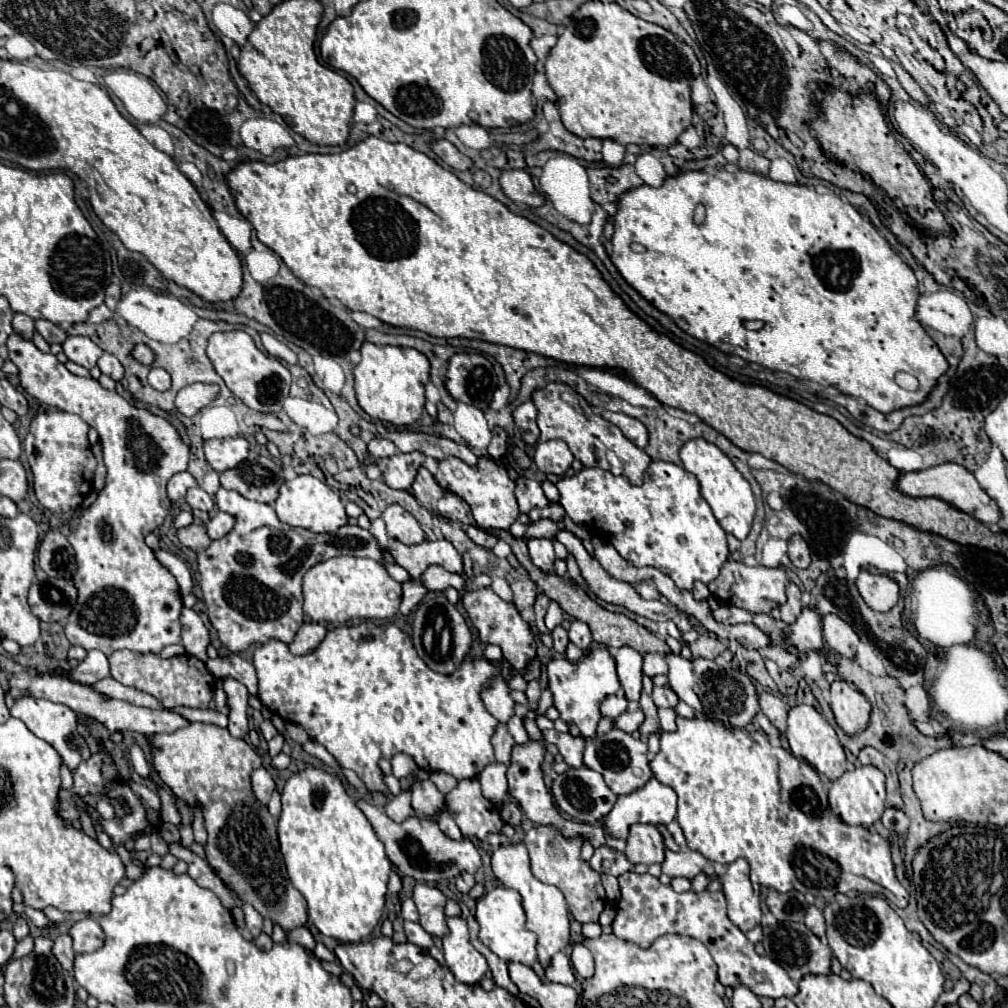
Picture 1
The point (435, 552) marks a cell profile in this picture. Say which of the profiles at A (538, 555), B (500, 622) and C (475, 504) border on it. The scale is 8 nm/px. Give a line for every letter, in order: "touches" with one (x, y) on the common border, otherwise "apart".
A: apart
B: apart
C: apart

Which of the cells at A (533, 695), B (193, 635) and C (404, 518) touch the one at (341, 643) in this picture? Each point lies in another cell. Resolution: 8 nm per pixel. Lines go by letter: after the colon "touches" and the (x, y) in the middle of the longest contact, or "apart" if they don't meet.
A: apart
B: apart
C: apart

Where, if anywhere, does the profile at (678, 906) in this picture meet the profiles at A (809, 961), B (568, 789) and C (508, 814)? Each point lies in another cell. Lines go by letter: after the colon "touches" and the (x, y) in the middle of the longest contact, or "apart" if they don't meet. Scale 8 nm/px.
A: touches (782, 968)
B: apart
C: apart

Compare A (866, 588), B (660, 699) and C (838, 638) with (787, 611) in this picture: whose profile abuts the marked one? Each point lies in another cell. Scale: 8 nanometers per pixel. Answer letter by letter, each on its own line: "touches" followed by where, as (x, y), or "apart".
A: apart
B: apart
C: apart

